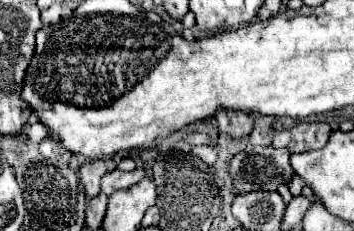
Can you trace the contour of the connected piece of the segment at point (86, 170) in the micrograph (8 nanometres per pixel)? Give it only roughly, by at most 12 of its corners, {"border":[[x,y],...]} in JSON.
{"border":[[114,160],[80,166],[78,178],[88,198],[100,194],[100,178],[116,168]]}

